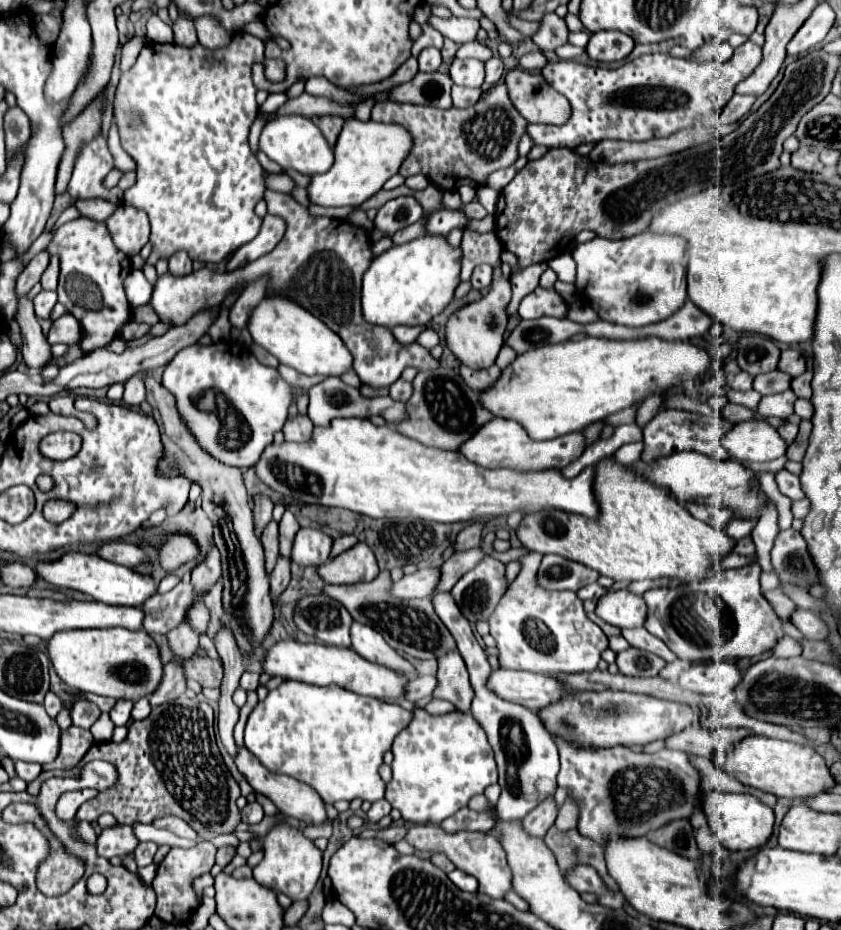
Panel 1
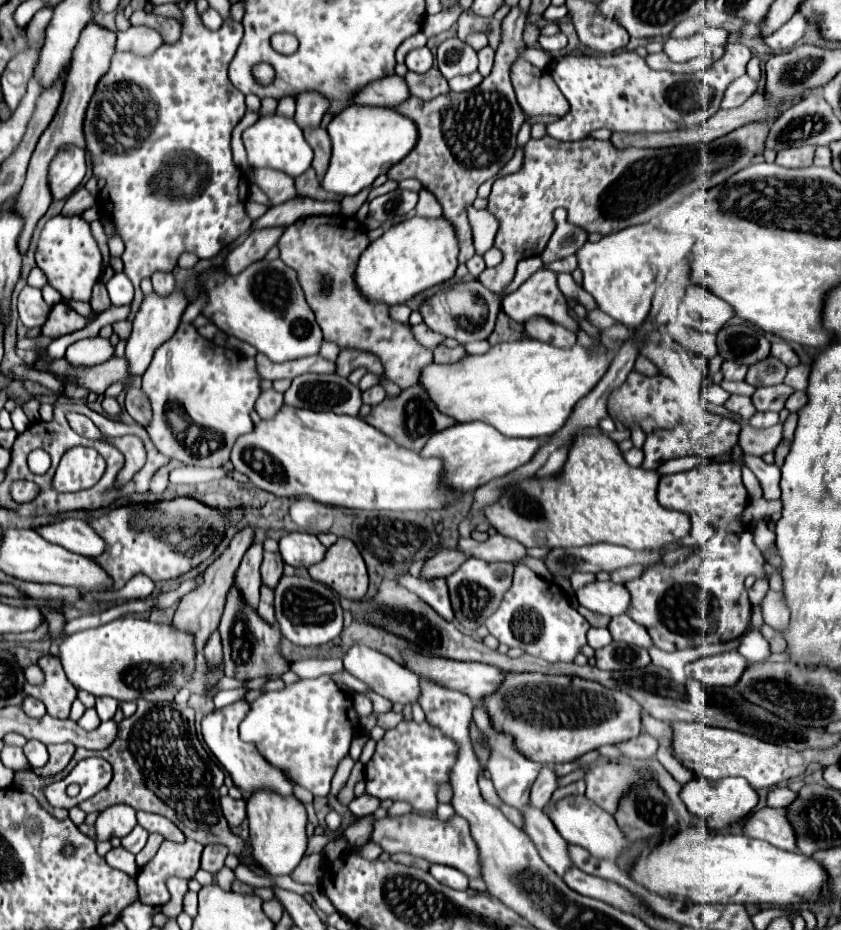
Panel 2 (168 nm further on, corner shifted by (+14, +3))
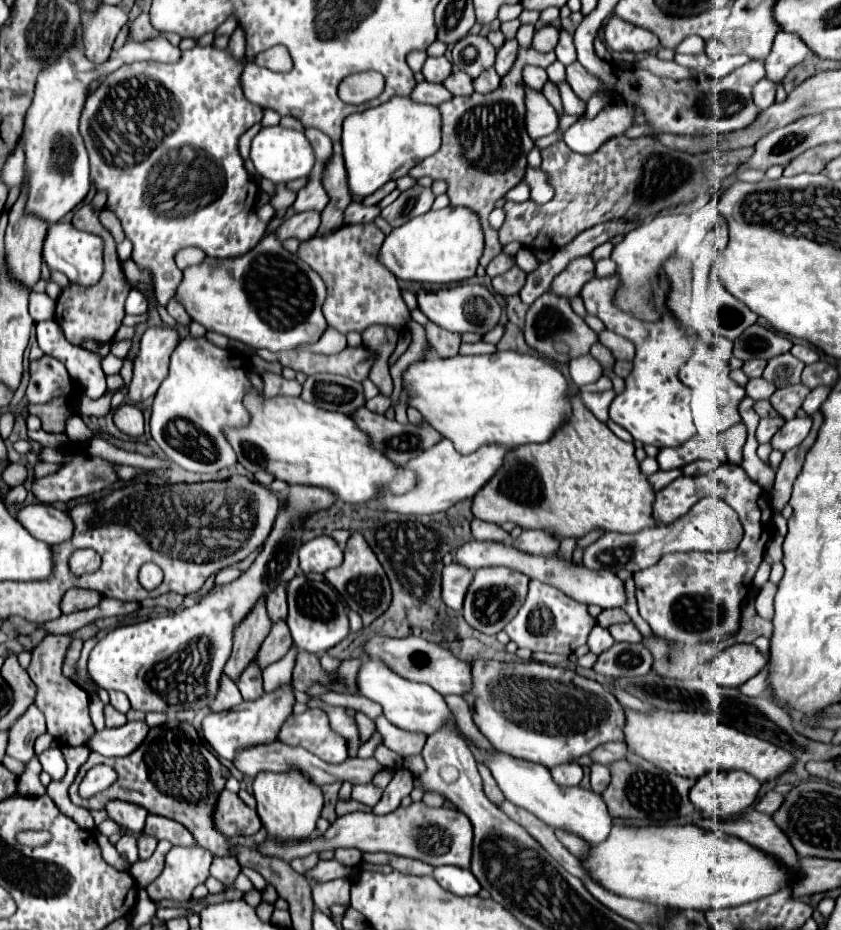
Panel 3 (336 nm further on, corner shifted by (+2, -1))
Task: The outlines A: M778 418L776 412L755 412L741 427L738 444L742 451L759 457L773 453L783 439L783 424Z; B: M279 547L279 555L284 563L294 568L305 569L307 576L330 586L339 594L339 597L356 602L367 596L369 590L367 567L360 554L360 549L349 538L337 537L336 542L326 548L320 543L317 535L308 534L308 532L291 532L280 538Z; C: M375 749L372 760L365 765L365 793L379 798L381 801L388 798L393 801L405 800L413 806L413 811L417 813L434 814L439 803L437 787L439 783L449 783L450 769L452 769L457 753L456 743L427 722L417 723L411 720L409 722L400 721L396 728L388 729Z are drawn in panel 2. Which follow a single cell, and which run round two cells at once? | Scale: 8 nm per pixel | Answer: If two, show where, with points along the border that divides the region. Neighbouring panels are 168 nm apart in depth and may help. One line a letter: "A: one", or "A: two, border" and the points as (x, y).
A: two, border (778, 421), (773, 425), (762, 428), (756, 428), (746, 423)
B: two, border (327, 548), (319, 561), (305, 569)
C: one

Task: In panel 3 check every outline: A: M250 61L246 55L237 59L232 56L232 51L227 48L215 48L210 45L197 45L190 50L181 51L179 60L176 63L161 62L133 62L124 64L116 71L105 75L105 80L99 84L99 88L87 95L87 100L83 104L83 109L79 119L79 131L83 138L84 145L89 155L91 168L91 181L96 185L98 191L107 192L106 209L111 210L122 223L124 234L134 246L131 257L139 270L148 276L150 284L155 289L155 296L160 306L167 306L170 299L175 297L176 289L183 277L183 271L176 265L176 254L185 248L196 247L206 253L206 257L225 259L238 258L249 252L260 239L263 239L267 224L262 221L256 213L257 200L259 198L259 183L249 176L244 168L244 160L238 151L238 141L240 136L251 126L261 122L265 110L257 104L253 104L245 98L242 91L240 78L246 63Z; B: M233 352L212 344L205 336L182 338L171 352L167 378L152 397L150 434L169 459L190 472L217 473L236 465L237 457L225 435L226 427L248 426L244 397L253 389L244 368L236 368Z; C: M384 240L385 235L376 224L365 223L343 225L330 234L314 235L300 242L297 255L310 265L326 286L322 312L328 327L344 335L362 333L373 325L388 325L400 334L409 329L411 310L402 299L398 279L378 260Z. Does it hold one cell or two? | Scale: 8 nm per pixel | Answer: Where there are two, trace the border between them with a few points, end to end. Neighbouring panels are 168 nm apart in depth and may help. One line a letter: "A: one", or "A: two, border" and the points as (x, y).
A: one
B: one
C: one

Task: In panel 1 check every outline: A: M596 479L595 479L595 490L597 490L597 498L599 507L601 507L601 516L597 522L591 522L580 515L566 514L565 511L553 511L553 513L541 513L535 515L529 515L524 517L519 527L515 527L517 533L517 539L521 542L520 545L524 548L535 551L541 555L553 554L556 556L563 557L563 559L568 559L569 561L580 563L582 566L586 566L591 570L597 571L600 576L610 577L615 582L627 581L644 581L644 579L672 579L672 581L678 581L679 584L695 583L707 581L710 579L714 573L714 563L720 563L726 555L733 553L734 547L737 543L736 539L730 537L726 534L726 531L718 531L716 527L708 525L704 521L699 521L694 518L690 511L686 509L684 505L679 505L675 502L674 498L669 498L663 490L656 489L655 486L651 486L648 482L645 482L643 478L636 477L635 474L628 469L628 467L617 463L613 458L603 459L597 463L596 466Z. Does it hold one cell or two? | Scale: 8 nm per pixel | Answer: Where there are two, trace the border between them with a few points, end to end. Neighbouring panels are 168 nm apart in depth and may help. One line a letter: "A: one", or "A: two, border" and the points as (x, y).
A: one

